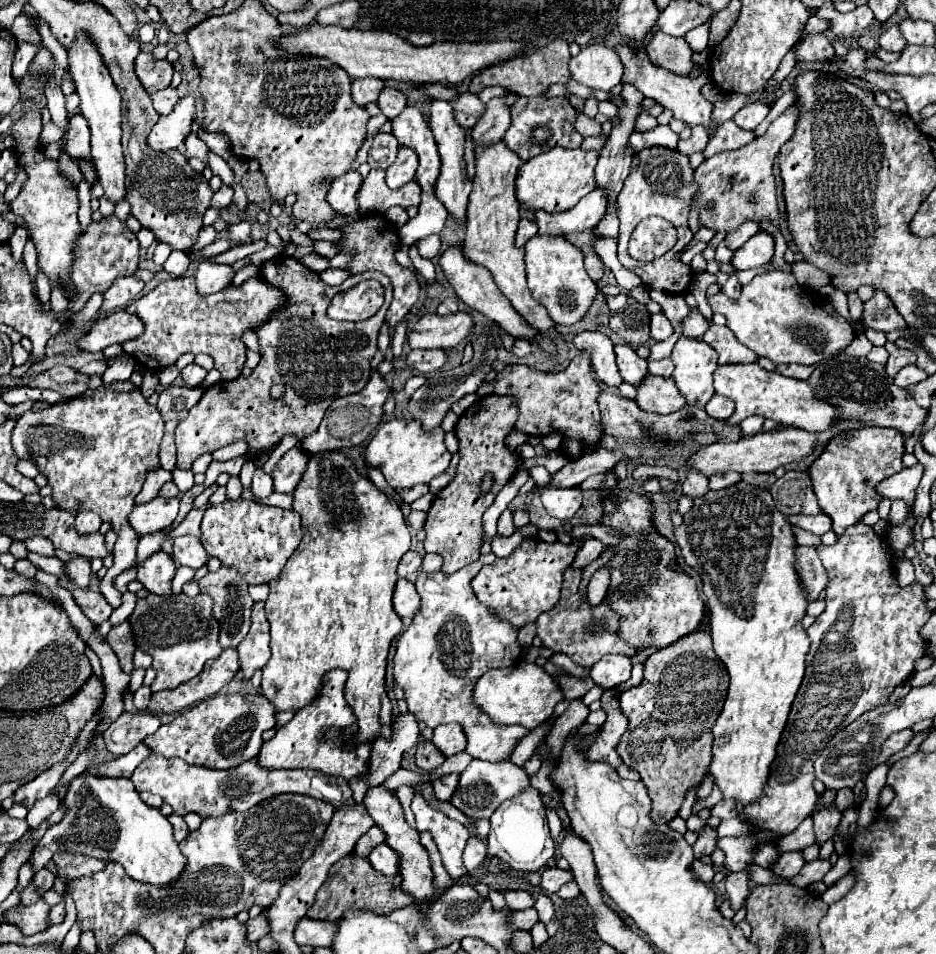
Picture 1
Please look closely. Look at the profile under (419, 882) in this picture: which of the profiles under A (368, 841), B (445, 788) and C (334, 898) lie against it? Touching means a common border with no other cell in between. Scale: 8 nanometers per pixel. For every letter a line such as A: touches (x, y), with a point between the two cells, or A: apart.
A: touches (381, 830)
B: apart
C: touches (403, 891)

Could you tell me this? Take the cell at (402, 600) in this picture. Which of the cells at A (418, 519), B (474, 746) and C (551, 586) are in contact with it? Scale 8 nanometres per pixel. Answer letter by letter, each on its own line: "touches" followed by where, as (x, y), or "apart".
A: apart
B: touches (419, 601)
C: apart

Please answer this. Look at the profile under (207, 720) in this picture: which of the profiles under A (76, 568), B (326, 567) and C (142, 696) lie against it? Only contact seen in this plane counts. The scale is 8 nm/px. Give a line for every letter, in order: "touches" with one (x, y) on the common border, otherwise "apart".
A: apart
B: touches (268, 700)
C: apart

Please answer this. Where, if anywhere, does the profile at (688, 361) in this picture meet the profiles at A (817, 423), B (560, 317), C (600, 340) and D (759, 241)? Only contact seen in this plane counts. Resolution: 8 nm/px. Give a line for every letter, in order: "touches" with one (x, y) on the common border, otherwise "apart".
A: touches (713, 380)
B: apart
C: apart
D: apart

